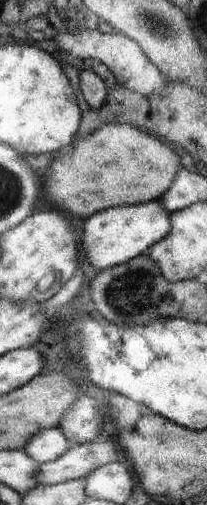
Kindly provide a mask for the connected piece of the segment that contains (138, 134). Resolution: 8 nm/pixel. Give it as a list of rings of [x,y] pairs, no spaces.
[[[124,123],[105,124],[79,139],[67,158],[67,162],[55,160],[51,164],[49,198],[77,218],[87,218],[109,206],[157,201],[181,168],[179,156],[165,142],[160,144],[157,137]]]

